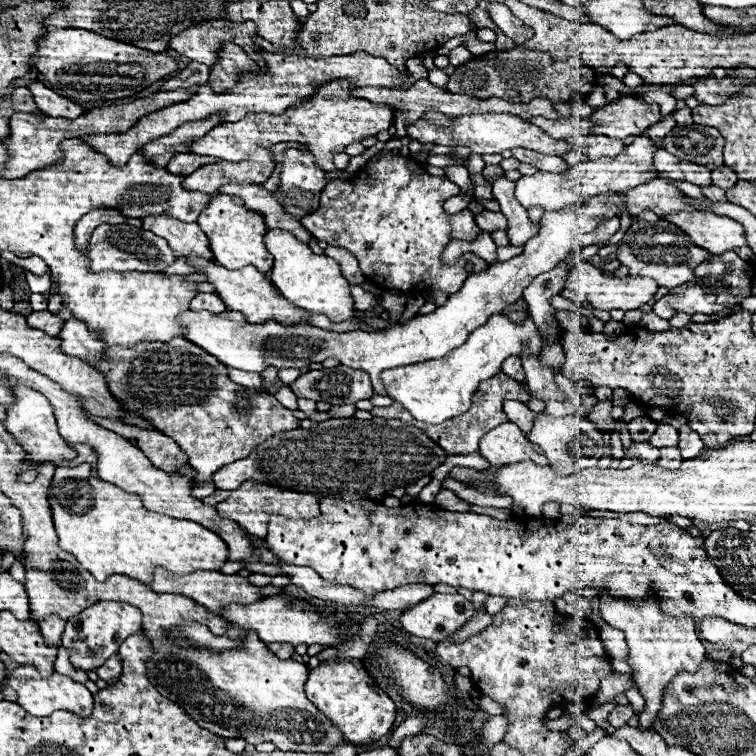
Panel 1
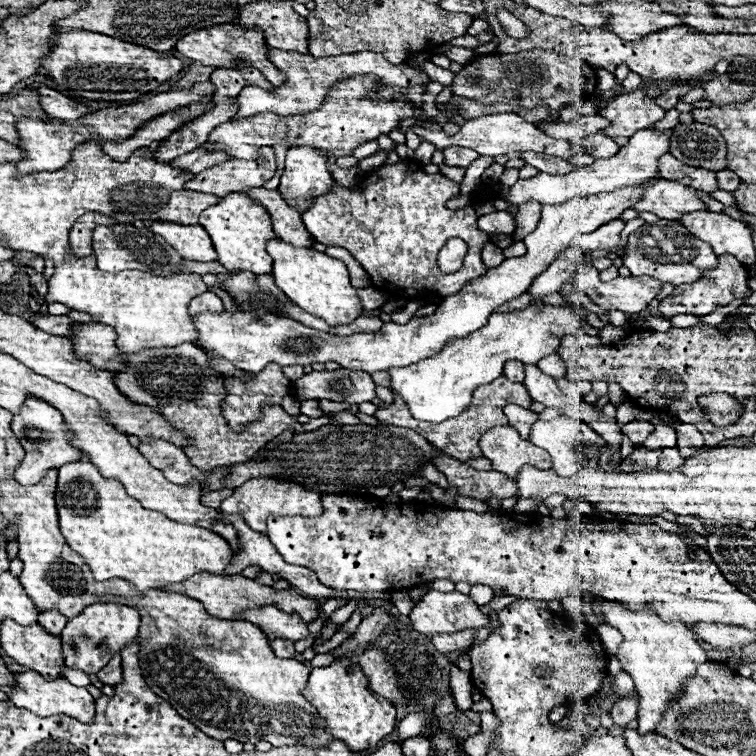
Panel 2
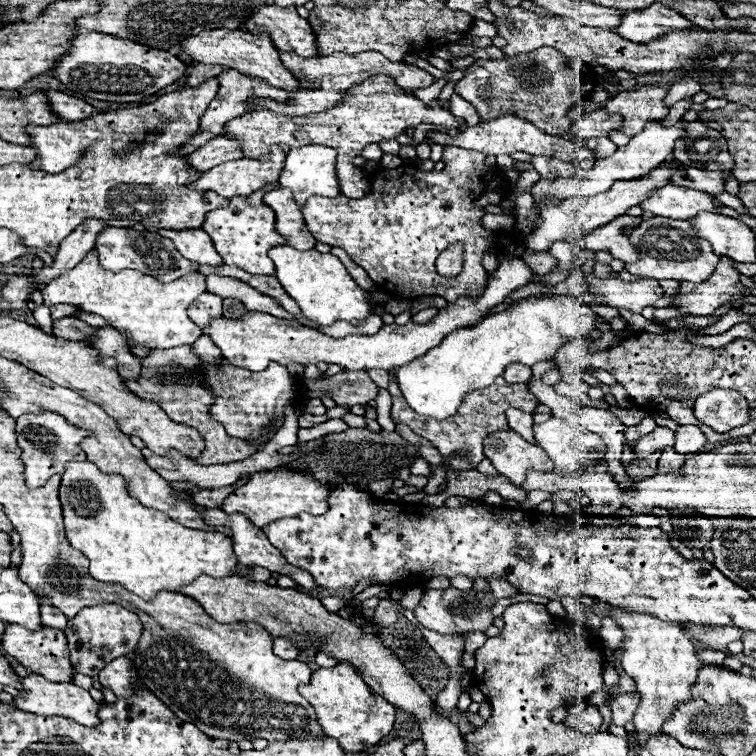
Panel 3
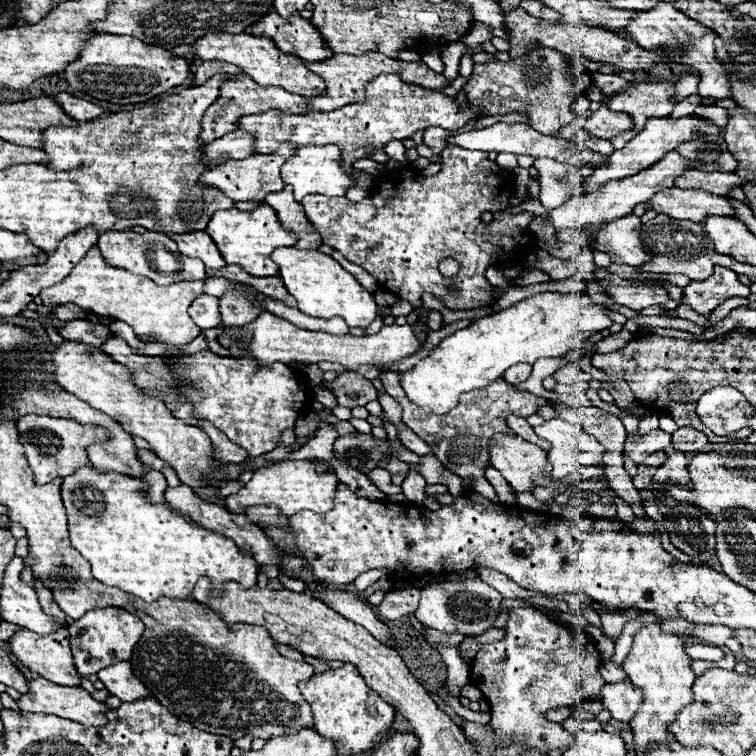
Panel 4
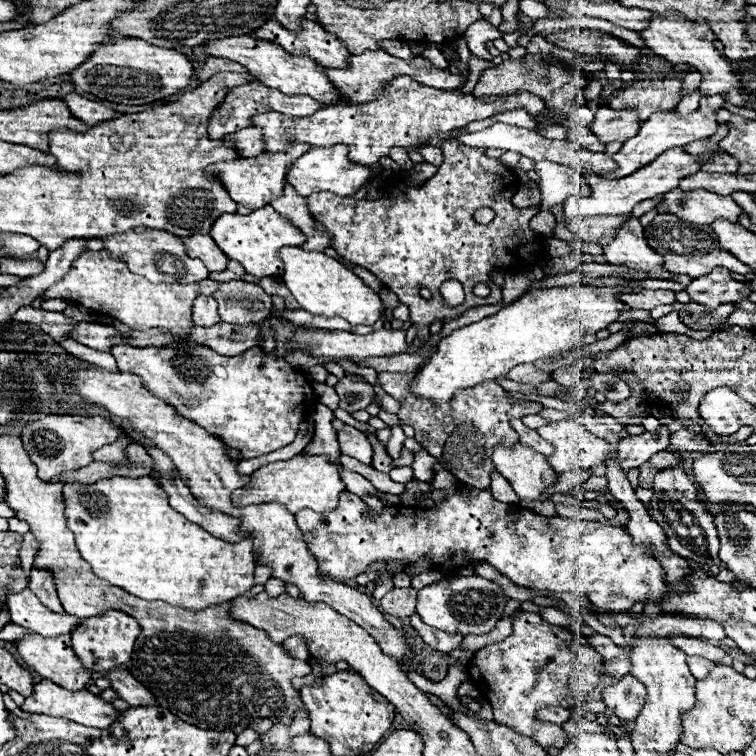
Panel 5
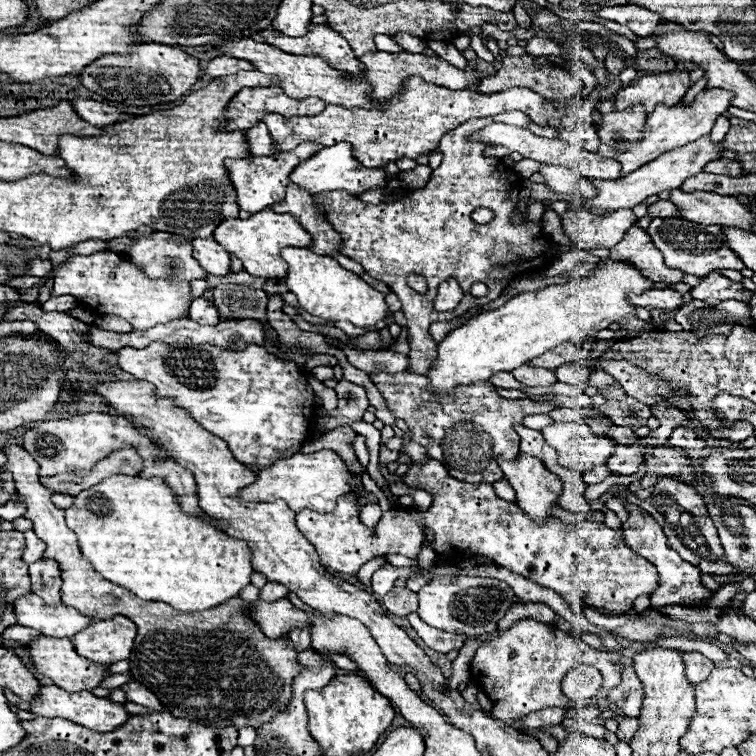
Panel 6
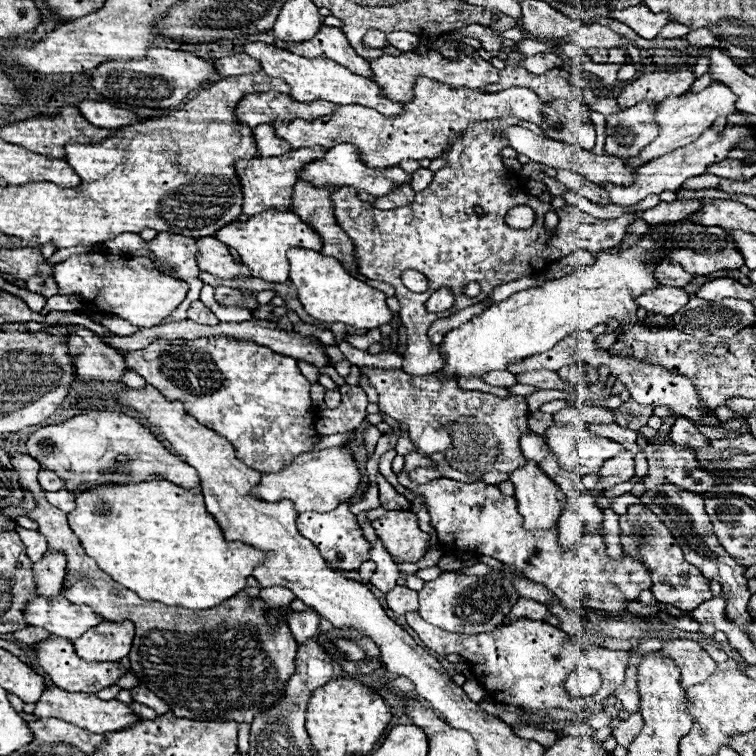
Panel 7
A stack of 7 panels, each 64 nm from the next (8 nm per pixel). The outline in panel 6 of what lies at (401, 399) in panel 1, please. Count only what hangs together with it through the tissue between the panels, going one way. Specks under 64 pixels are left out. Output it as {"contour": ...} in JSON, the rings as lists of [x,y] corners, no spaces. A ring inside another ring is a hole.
{"contour":[[[602,260],[598,270],[586,278],[574,278],[562,286],[548,286],[536,292],[522,292],[508,300],[504,306],[484,312],[466,324],[454,328],[438,344],[438,358],[426,372],[430,392],[452,392],[456,386],[470,386],[486,382],[496,372],[512,372],[528,364],[544,352],[570,342],[582,340],[594,332],[618,322],[624,330],[642,334],[654,330],[652,324],[638,320],[632,314],[632,304],[626,296],[640,294],[652,288],[652,280],[644,278],[632,264]]]}

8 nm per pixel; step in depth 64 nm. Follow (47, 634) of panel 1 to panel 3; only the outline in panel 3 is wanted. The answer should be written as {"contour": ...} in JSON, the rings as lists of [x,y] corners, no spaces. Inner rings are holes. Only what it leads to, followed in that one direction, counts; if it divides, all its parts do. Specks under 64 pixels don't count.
{"contour":[[[46,600],[40,602],[40,616],[42,616],[42,624],[48,626],[48,628],[64,628],[68,618],[58,610],[58,608],[52,608]]]}

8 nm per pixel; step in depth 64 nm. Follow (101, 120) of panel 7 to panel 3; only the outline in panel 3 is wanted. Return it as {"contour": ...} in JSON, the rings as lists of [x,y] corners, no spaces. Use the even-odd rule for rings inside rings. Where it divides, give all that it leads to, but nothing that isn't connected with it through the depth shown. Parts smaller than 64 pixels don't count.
{"contour":[[[46,90],[46,96],[48,96],[48,104],[50,104],[52,112],[68,122],[84,120],[96,110],[94,106],[86,104],[84,100],[78,100],[74,96],[68,96],[68,94],[58,92],[58,90]]]}

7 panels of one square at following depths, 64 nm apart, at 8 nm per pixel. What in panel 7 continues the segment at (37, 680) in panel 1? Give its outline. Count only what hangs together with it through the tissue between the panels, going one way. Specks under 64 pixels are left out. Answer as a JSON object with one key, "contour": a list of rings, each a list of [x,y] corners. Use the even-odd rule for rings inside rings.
{"contour":[[[56,686],[48,688],[44,696],[36,702],[34,714],[40,718],[60,718],[64,722],[76,724],[84,730],[90,730],[94,734],[104,734],[104,732],[116,732],[122,730],[140,718],[128,708],[128,704],[122,704],[118,700],[100,700],[96,694],[86,694],[86,692],[66,692]]]}

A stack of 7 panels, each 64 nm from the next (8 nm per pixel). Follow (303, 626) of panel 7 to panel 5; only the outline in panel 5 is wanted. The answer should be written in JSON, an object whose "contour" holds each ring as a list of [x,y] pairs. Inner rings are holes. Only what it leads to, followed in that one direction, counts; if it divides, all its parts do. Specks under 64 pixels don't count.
{"contour":[[[292,636],[292,640],[286,640],[286,642],[282,644],[282,648],[284,648],[290,656],[294,656],[294,658],[298,658],[298,660],[308,660],[308,658],[310,658],[310,654],[308,654],[308,650],[306,650],[306,644],[304,644],[304,640],[300,640],[300,638],[294,638],[294,636]]]}

